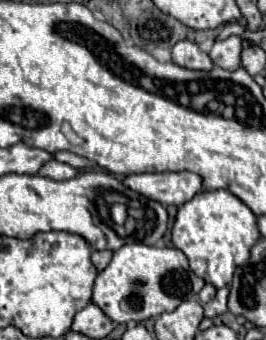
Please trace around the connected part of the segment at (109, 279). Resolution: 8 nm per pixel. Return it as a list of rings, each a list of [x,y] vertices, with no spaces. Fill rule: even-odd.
[[[126,244],[114,252],[110,264],[94,280],[92,302],[100,306],[116,324],[142,322],[162,312],[172,312],[180,302],[198,296],[204,280],[196,276],[182,250],[156,248],[146,244]]]

